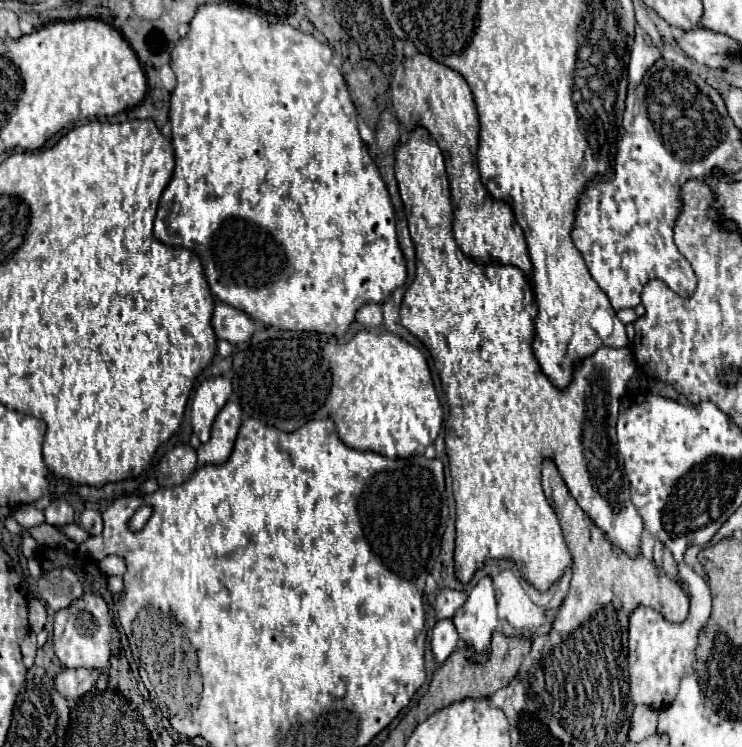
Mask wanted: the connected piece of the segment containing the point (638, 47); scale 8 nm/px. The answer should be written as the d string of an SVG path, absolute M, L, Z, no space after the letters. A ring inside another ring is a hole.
M637 34L633 50L631 50L631 60L629 60L629 86L635 88L643 80L651 64L655 64L655 60L659 58L661 58L659 48L649 44L643 34Z

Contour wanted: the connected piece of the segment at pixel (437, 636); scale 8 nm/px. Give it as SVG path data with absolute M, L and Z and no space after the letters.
M451 620L437 622L431 634L431 650L433 650L435 662L443 664L451 656L451 652L455 652L457 648L459 648L459 634L453 622Z

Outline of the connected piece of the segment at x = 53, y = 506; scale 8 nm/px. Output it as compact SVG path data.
M55 498L47 508L45 508L45 522L51 526L63 526L75 520L75 510L73 506L63 500L63 498Z

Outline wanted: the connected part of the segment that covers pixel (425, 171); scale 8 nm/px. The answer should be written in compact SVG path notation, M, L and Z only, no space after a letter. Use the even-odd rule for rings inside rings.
M415 128L409 134L407 144L399 144L395 150L395 176L399 182L399 192L401 192L401 200L405 206L405 214L407 214L407 222L409 222L409 232L411 232L411 240L415 244L415 254L417 254L417 274L415 280L411 282L403 302L401 302L401 324L415 334L431 352L433 360L435 360L435 368L439 368L439 376L441 376L441 384L445 386L445 396L447 396L447 406L449 406L449 418L445 422L445 446L447 446L447 456L449 456L449 468L451 468L451 478L453 478L453 496L455 496L455 504L457 504L457 520L455 520L455 530L457 530L457 538L455 538L455 574L457 580L461 584L467 584L469 580L473 580L475 572L481 570L487 562L513 562L519 570L519 576L523 580L527 580L533 588L537 588L539 592L547 592L555 582L559 582L567 570L573 568L573 560L569 550L565 548L565 540L559 528L559 522L555 518L553 508L549 506L549 502L543 496L543 488L541 488L541 466L543 460L553 460L555 466L559 468L561 478L565 480L571 496L577 500L577 504L583 508L583 512L595 522L595 526L599 530L603 530L603 534L607 536L607 540L611 544L615 544L617 548L621 548L623 552L627 552L627 556L635 558L641 554L641 534L643 534L643 520L639 516L639 512L635 510L633 502L631 502L631 492L629 492L629 480L623 468L623 460L619 458L617 452L617 436L615 436L615 422L617 422L617 412L619 412L619 398L625 392L625 384L629 380L629 376L633 376L635 372L635 360L629 348L599 348L593 356L585 358L573 372L573 384L565 390L557 390L547 376L541 372L539 362L533 356L531 350L531 342L533 342L533 332L535 332L535 318L537 318L537 302L533 296L533 288L527 280L527 276L515 268L515 266L479 266L473 260L469 260L457 246L455 238L453 238L453 230L451 230L451 214L453 214L453 206L451 206L451 198L449 198L449 182L447 182L447 174L445 174L445 164L443 164L443 154L437 146L437 142L429 136L429 132L425 128Z

